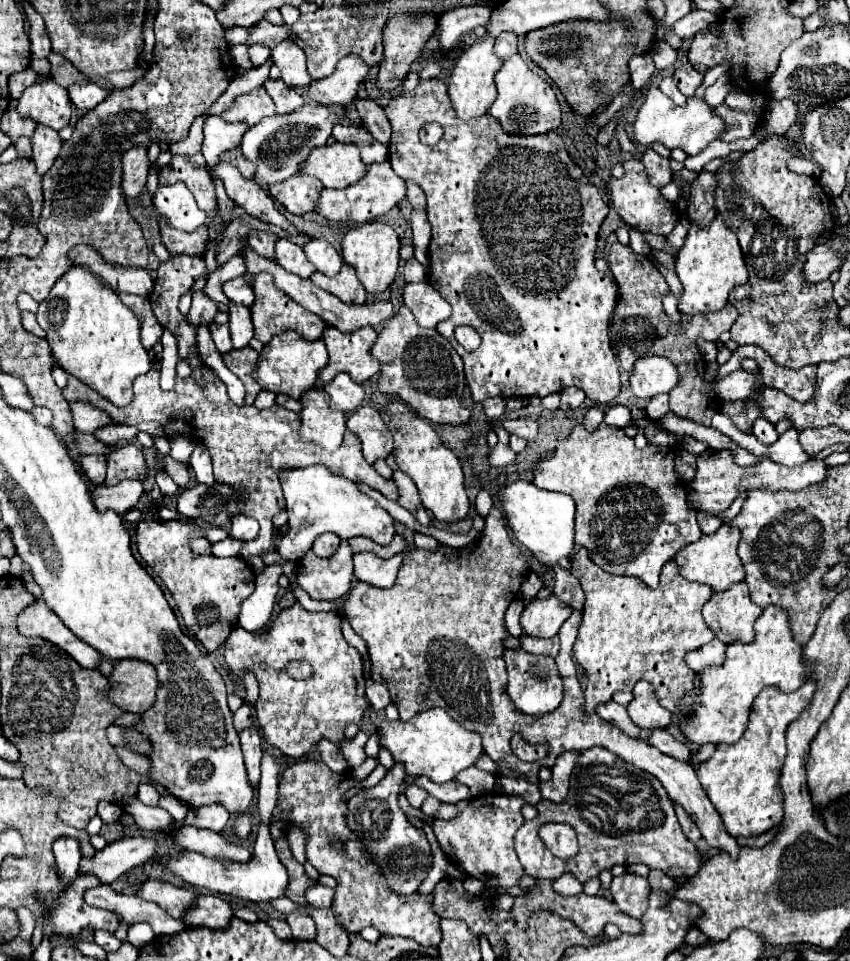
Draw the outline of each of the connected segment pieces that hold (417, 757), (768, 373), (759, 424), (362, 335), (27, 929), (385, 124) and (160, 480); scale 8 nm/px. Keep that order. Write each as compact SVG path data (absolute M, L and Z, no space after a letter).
M428 709L424 713L418 713L410 721L382 721L376 729L380 735L378 745L386 747L394 763L402 763L406 769L406 775L420 777L426 775L434 783L446 783L456 777L466 767L472 767L476 759L482 755L482 743L478 733L470 733L468 729L460 727L454 719L448 717L444 709Z
M744 345L738 351L732 353L732 357L728 359L728 363L720 365L716 379L740 369L740 361L748 357L754 359L760 369L762 369L762 379L766 387L778 389L778 391L786 391L788 397L796 399L796 401L810 401L814 397L814 383L816 383L816 365L808 365L804 369L792 371L792 369L784 369L782 365L776 365L768 353L764 353L760 347L756 345Z
M758 417L754 421L754 427L752 427L752 433L756 435L756 439L764 445L770 445L770 443L776 443L778 439L778 431L776 427L770 423L770 421L764 421L764 417Z
M326 327L322 341L328 349L330 361L320 371L318 381L324 385L332 381L336 373L348 373L352 381L364 383L380 371L380 363L372 357L372 345L376 341L374 329L358 329L356 333L340 333L338 329Z
M26 909L16 911L20 919L20 937L32 937L34 931L34 915L30 915Z
M360 97L354 101L354 105L356 105L356 111L358 111L364 127L372 133L372 137L376 141L380 141L382 145L388 145L392 129L390 129L390 121L388 121L384 109L376 101L360 99Z
M160 471L160 473L156 475L156 483L158 483L160 491L162 491L164 495L168 495L168 497L174 497L176 491L178 491L178 485L176 485L176 483L172 481L172 477L168 477L168 473L164 473L164 471Z

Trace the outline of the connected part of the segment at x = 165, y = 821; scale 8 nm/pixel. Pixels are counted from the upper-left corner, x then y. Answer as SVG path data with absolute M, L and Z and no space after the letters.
M136 795L130 799L124 799L124 811L130 813L140 829L148 831L166 831L168 835L174 833L172 829L172 817L166 809L160 807L148 807L144 805Z

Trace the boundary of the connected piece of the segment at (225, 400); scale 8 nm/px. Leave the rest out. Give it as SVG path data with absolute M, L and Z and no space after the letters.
M204 367L202 375L206 379L206 387L198 387L194 379L182 381L176 377L176 387L172 391L162 391L158 383L158 371L150 369L146 375L136 377L134 381L134 401L126 407L114 407L112 403L104 401L96 391L92 391L88 385L80 383L76 377L68 377L68 387L62 391L66 401L86 399L94 403L96 407L108 411L120 425L132 425L138 427L138 431L148 433L150 437L170 437L176 433L190 433L200 437L200 443L210 451L212 463L214 463L214 477L218 483L228 485L234 491L246 491L248 497L240 501L240 513L246 517L252 517L260 523L260 533L256 539L244 543L240 549L240 557L248 561L252 555L264 555L270 549L272 543L272 517L280 511L284 511L284 497L280 489L278 471L280 469L298 469L308 465L324 465L332 473L346 477L350 481L366 483L372 489L378 489L386 499L398 501L400 493L392 479L384 479L374 471L372 465L364 461L360 439L354 433L346 433L346 439L336 449L336 453L328 453L322 447L302 441L298 437L300 427L300 415L296 411L288 411L284 407L270 407L270 409L256 409L256 407L240 407L230 401L226 393L226 385L216 379L212 369Z

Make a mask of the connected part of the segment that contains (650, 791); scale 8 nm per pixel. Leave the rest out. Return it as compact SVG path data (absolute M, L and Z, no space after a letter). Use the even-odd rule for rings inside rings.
M602 747L580 753L570 777L570 793L564 803L556 805L540 801L538 817L526 821L516 833L516 853L526 875L554 881L564 873L572 873L582 885L614 865L644 863L650 869L664 871L668 877L692 877L702 865L700 853L696 845L684 837L672 799L668 799L660 781ZM548 821L568 823L576 829L580 843L576 857L564 861L546 849L538 837L538 827Z

